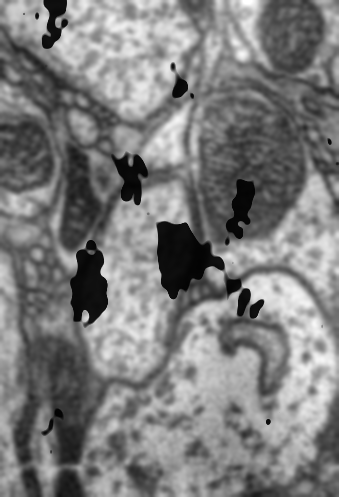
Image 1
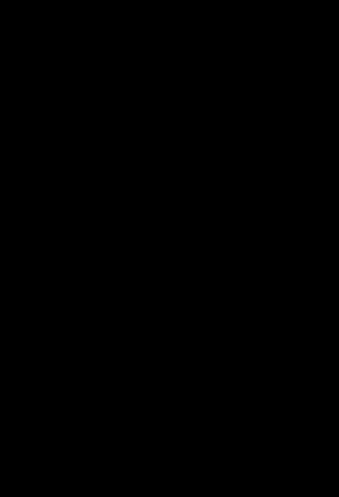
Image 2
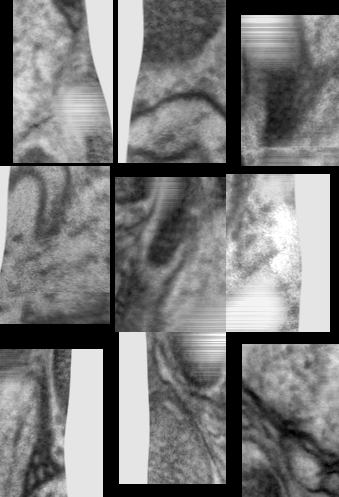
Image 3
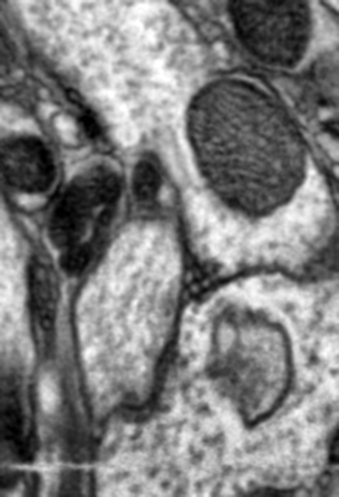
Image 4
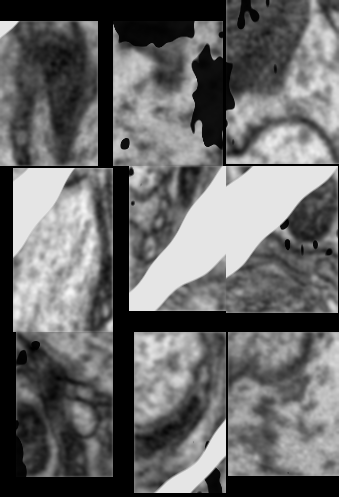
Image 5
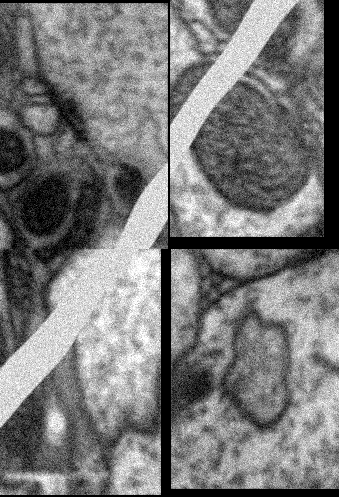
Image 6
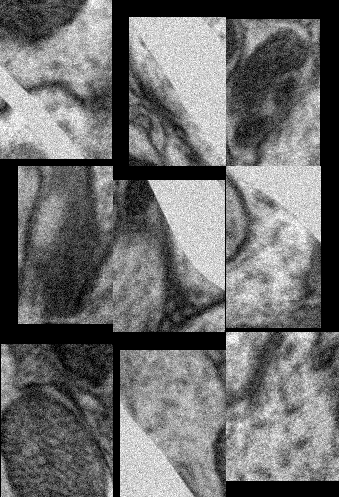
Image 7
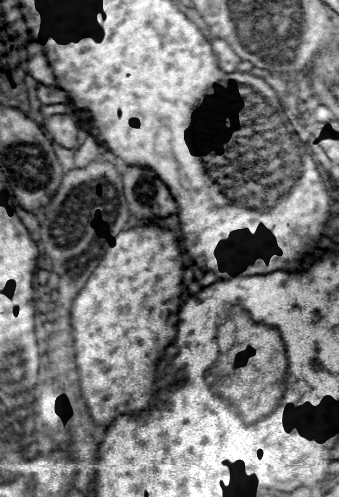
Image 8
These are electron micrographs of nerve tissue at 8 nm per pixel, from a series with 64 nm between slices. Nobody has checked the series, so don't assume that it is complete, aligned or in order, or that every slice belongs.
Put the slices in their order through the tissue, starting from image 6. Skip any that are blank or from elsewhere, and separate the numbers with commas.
6, 8, 4, 7, 3, 1, 5

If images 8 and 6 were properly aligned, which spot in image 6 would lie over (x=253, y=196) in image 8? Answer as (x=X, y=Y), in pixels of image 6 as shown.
(x=252, y=197)

